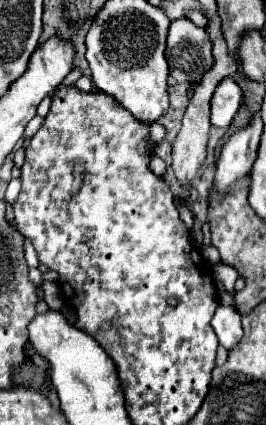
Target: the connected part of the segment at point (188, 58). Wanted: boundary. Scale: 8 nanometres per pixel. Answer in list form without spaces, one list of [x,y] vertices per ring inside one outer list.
[[[189,18],[173,20],[165,58],[177,82],[199,82],[213,66],[213,44],[207,30],[195,26]]]

